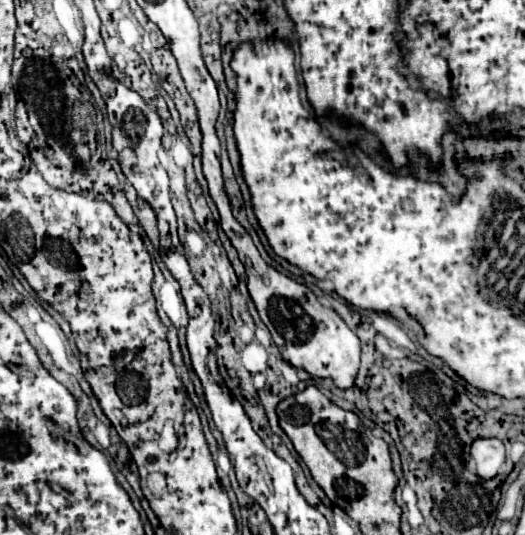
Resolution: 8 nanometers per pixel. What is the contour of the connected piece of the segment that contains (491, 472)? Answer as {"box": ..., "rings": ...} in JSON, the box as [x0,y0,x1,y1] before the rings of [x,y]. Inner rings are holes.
{"box":[470,438,506,480],"rings":[[[480,438],[480,440],[476,440],[472,444],[470,454],[476,460],[478,476],[482,480],[494,478],[498,474],[500,466],[506,462],[504,444],[498,438]]]}

